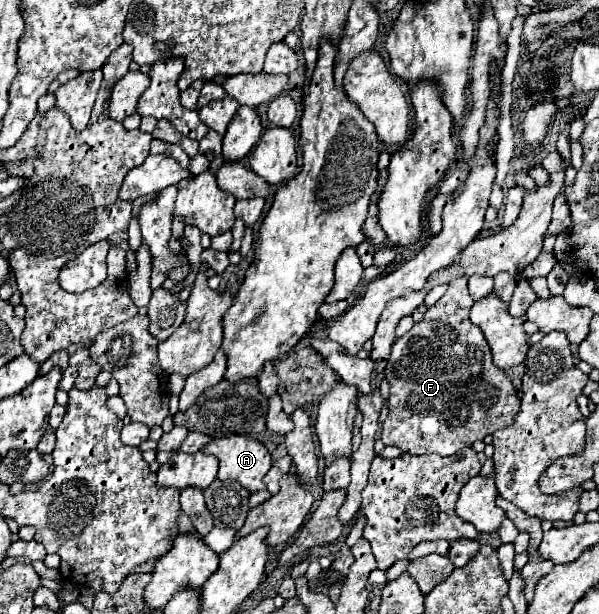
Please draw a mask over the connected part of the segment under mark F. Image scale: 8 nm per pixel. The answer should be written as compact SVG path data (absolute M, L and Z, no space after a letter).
M455 278L449 282L445 296L425 312L423 320L417 322L403 338L395 340L385 368L385 378L391 384L391 396L387 402L389 418L385 420L381 432L385 446L397 446L407 454L451 456L461 448L471 446L475 440L483 440L487 434L493 434L513 422L519 412L517 392L505 372L495 368L483 332L471 324L471 306L473 300L467 292L467 278Z

